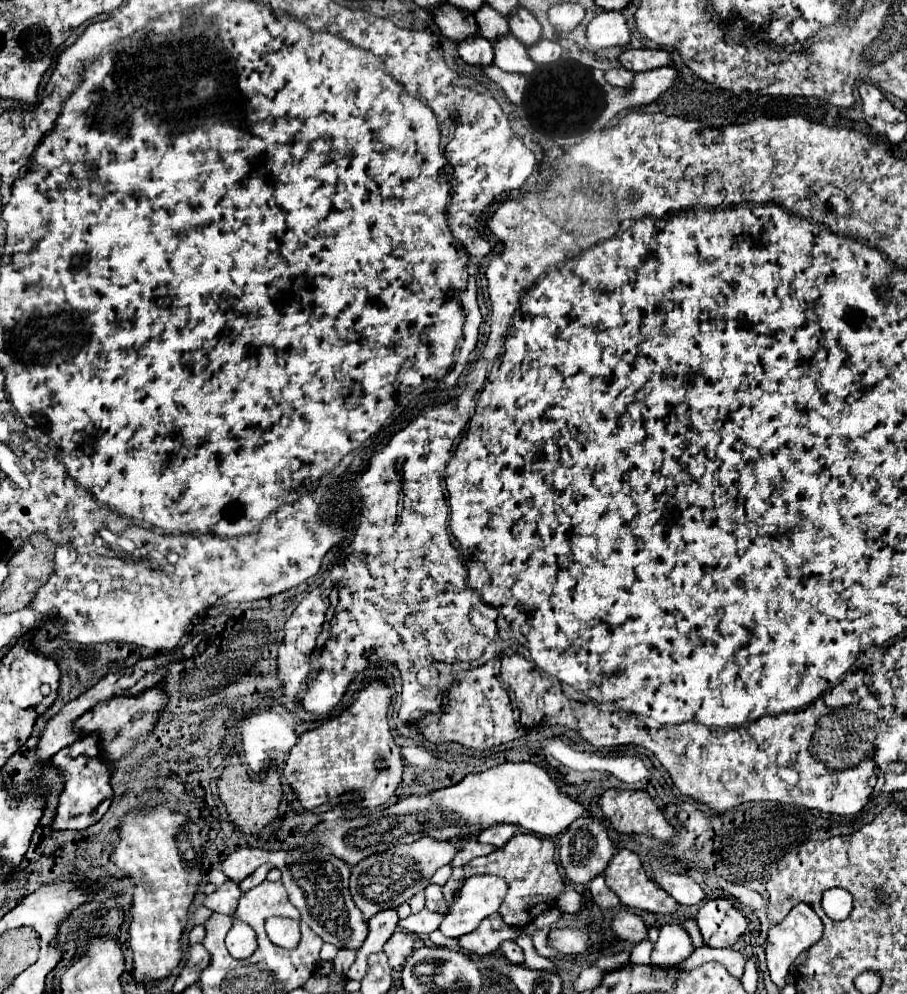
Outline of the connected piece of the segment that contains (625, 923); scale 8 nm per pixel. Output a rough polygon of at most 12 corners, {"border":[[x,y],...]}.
{"border":[[629,910],[617,912],[611,928],[621,940],[641,942],[647,926]]}

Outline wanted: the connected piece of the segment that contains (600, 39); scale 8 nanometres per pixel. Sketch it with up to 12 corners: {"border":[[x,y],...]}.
{"border":[[619,10],[599,12],[587,26],[597,48],[629,44]]}

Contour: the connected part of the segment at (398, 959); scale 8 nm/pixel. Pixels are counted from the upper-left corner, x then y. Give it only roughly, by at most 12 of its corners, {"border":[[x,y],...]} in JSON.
{"border":[[401,930],[383,948],[391,968],[401,968],[415,950],[413,936]]}

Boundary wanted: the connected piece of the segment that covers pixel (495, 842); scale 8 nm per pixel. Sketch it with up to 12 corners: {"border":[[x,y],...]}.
{"border":[[511,824],[491,826],[479,834],[481,844],[501,848],[517,834],[517,826]]}

